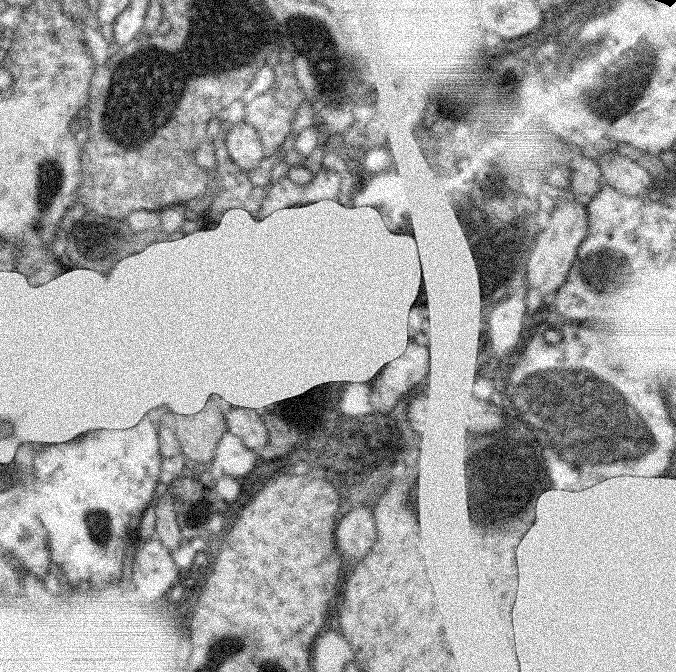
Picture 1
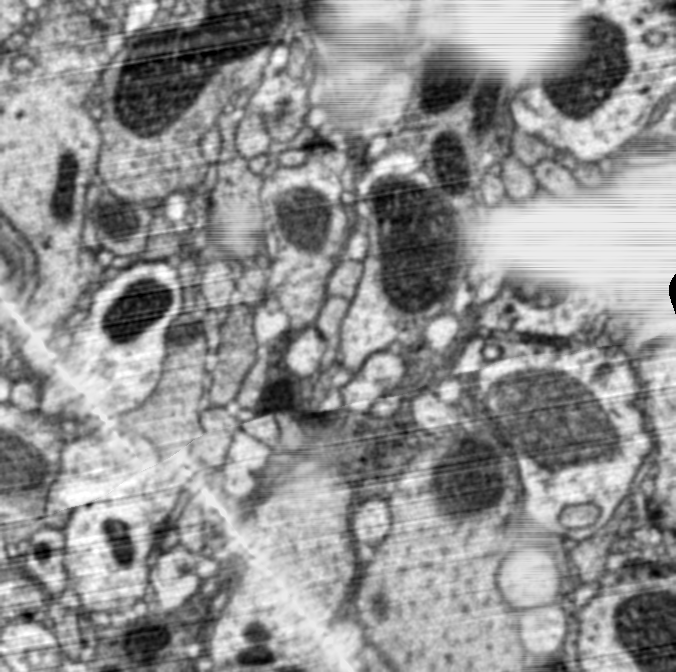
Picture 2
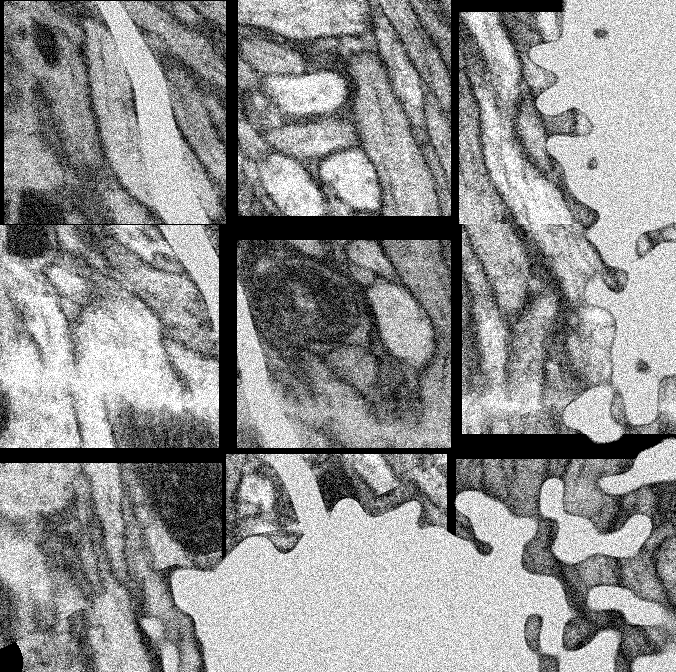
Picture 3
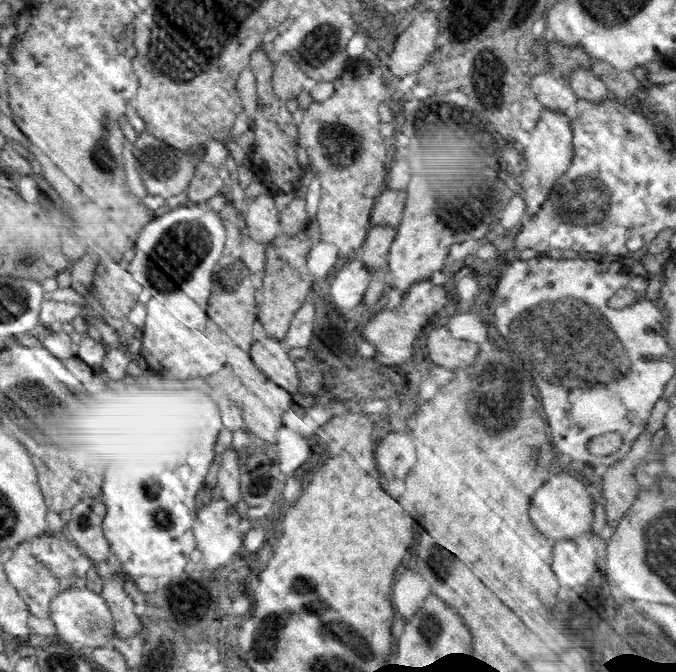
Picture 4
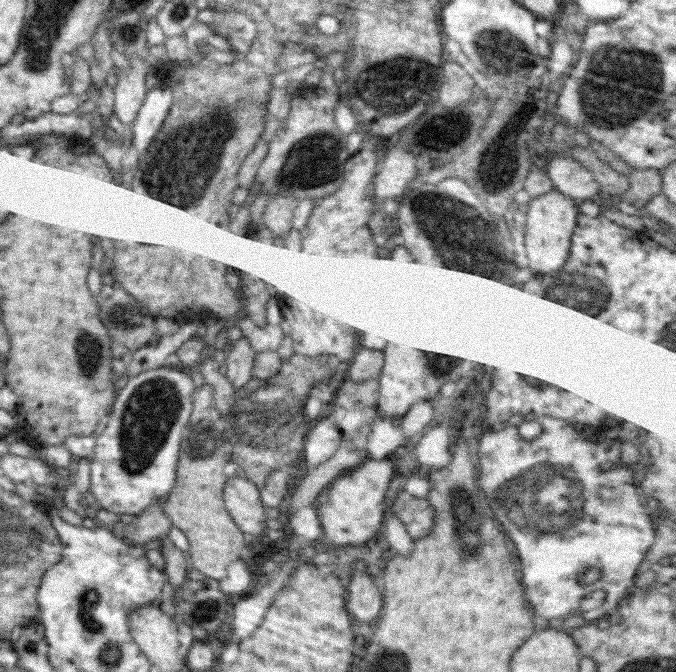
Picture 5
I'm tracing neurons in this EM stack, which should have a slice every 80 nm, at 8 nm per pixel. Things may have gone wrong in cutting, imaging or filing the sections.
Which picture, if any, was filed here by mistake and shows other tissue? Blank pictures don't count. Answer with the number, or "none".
3

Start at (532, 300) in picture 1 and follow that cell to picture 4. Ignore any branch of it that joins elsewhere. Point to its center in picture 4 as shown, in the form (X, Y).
(548, 155)

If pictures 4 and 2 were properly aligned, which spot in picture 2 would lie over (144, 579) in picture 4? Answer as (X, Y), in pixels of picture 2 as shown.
(97, 616)

